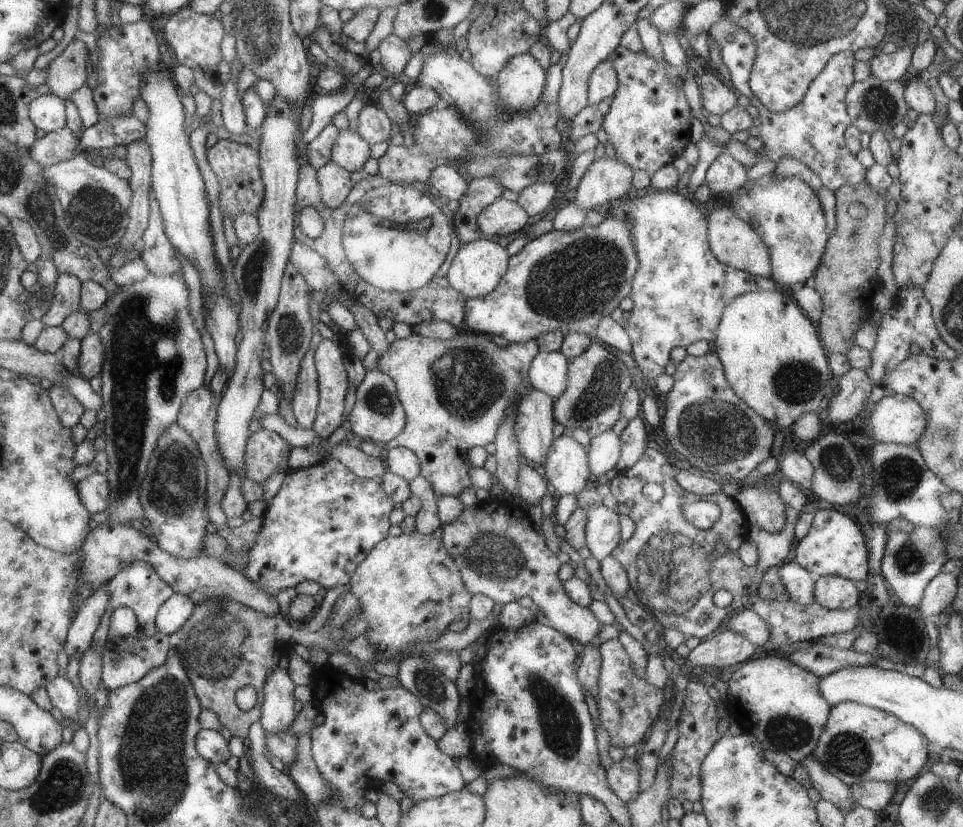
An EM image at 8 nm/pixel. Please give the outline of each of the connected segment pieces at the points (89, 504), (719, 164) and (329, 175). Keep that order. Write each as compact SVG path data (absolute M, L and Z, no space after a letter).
M95 472L87 478L83 478L76 482L76 489L81 504L90 515L103 514L109 506L109 485L104 474Z
M727 152L721 153L707 167L704 183L708 186L709 193L731 194L745 184L748 179L746 172L747 168L741 165L741 161L733 159Z
M330 160L315 170L315 174L322 203L331 210L339 206L353 186L347 170Z

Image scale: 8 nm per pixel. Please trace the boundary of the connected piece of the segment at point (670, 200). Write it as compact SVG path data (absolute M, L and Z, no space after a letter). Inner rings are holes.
M669 191L645 195L635 198L619 211L623 217L631 221L631 236L634 242L637 270L628 297L633 306L629 318L621 322L632 346L632 358L637 364L639 372L647 381L653 381L663 373L669 351L675 346L684 348L694 340L705 339L708 343L714 341L718 322L723 307L735 297L745 293L752 293L759 289L755 285L755 277L748 272L720 263L710 251L707 238L707 221L703 209L679 195Z

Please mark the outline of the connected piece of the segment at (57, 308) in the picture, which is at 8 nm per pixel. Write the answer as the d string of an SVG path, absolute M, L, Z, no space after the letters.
M57 273L49 308L40 318L43 327L59 327L67 315L81 311L79 306L80 284L80 280L70 274Z

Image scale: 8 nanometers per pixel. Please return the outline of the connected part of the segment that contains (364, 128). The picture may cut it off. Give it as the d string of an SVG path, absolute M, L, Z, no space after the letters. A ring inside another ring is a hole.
M368 104L358 114L356 131L371 146L377 142L388 143L395 131L395 126L382 108Z

